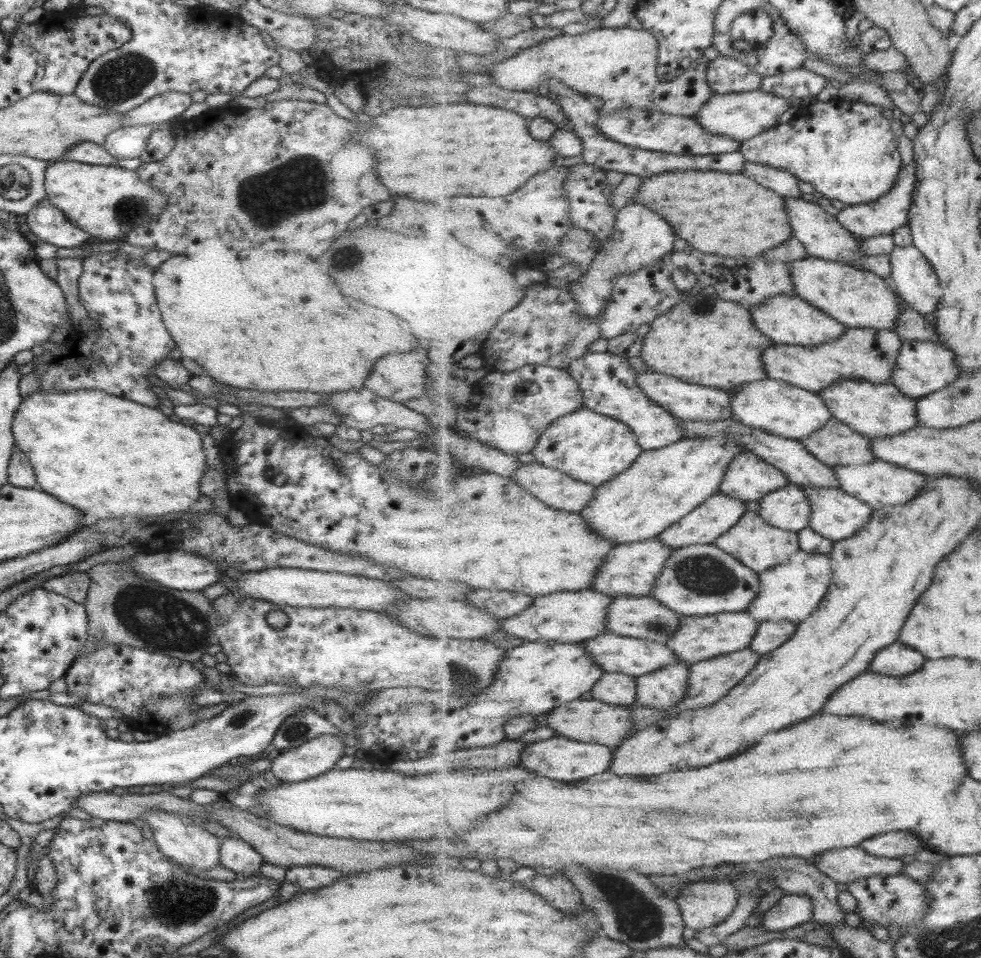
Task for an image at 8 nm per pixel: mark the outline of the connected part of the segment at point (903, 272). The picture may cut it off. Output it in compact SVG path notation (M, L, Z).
M914 245L894 246L890 252L891 275L895 291L901 296L904 303L911 305L917 312L931 314L936 306L941 304L944 296L944 287L940 277L927 257Z

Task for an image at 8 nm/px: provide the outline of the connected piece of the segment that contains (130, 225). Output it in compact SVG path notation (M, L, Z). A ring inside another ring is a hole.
M56 161L45 169L46 199L58 208L66 219L86 232L91 241L122 240L138 225L156 218L168 206L168 198L138 179L134 170L115 166L97 166L71 161Z

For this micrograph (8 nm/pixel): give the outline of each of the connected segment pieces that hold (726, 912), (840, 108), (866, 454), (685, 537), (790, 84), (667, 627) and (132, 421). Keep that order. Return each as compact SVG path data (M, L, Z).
M730 880L686 881L675 899L686 926L697 932L727 919L736 910L738 893Z
M833 97L830 101L818 101L814 104L809 104L800 110L798 116L790 121L777 124L777 126L770 128L768 131L762 132L760 135L754 136L752 139L742 142L741 154L745 156L747 162L753 162L761 165L766 165L775 169L785 170L797 176L805 182L809 182L817 192L831 200L839 200L844 205L872 203L874 200L880 199L881 196L887 195L889 191L895 187L896 180L899 179L901 169L904 168L901 162L901 152L897 148L899 140L895 134L891 132L891 121L883 116L883 109L873 104L865 104L861 101L845 101L839 97Z
M837 418L800 441L813 456L833 467L869 464L877 459L872 440Z
M717 492L701 504L696 511L691 512L685 519L681 519L680 523L673 524L668 531L663 532L658 538L663 540L669 546L688 547L694 544L714 544L715 540L720 539L725 532L731 531L741 522L747 514L747 501L738 500L735 497L729 497Z
M804 67L785 74L764 77L762 90L779 97L817 98L820 92L829 86L829 80Z
M652 596L640 597L614 597L614 601L608 606L607 627L609 631L620 636L629 636L637 639L653 640L666 643L677 634L680 629L680 620L683 615L667 608L661 601Z
M77 389L69 392L37 391L21 399L12 416L10 429L14 448L22 452L32 466L37 488L57 498L77 512L81 512L82 516L89 521L95 520L95 518L121 518L121 516L161 516L161 514L169 514L169 512L183 514L189 511L201 497L197 480L201 478L207 468L203 451L201 451L199 434L189 426L181 426L181 424L171 422L167 416L163 416L161 412L157 412L153 408L145 408L142 404L124 399L122 396L111 396L105 391L97 389Z

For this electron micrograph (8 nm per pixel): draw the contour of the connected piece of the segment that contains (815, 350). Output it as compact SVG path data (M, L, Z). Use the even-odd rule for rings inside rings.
M849 327L841 338L828 343L813 346L776 343L767 348L764 365L769 378L784 380L817 393L846 378L875 384L891 383L903 343L902 337L892 330Z

